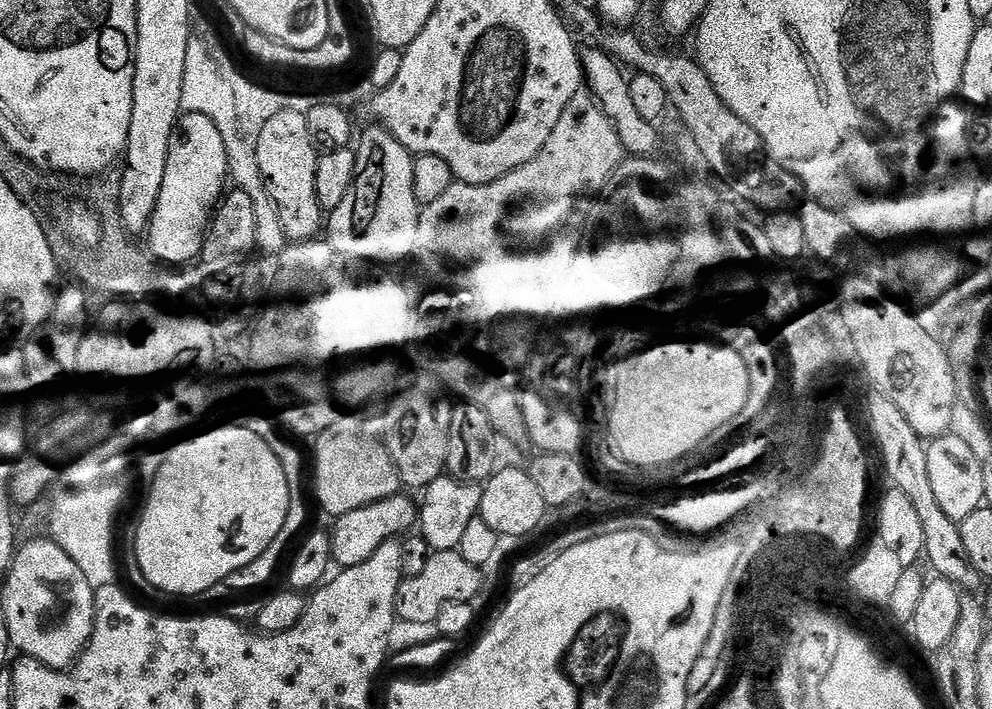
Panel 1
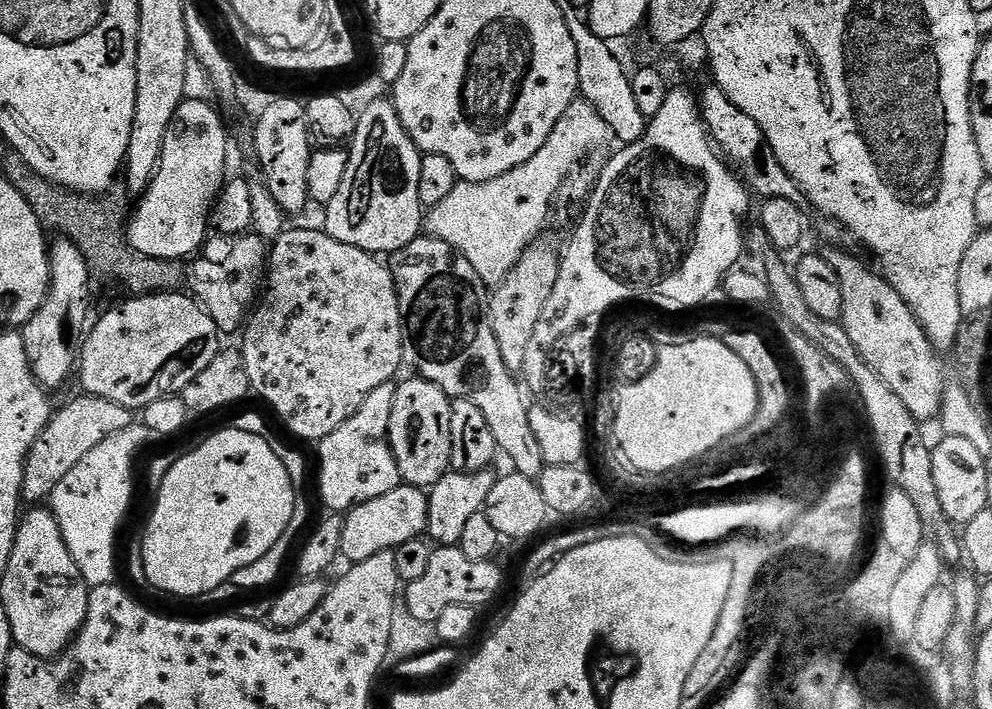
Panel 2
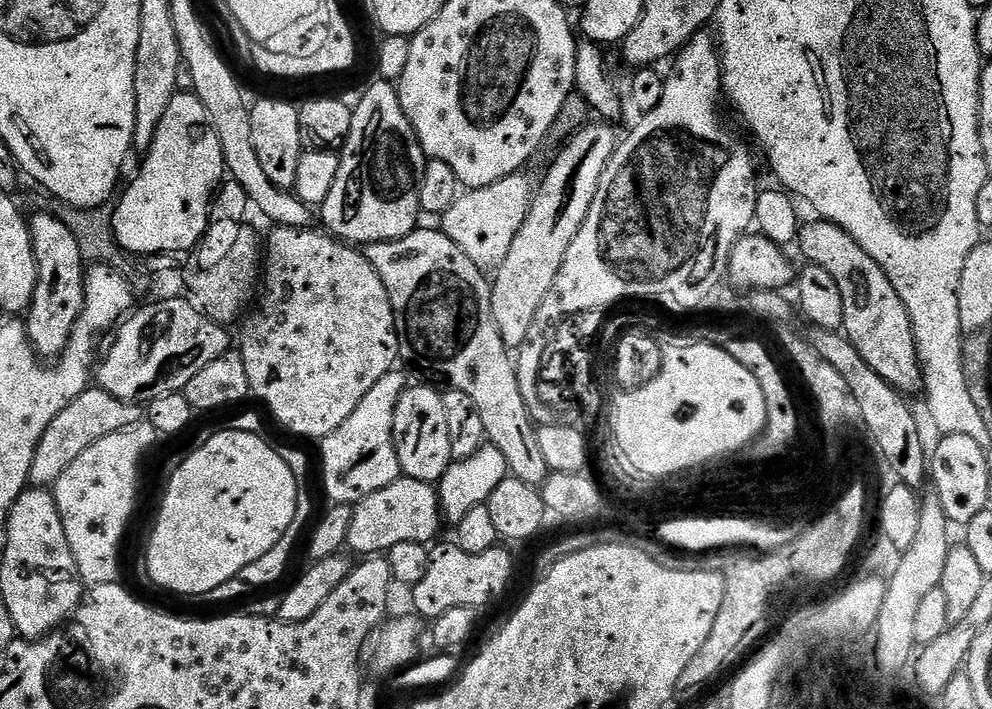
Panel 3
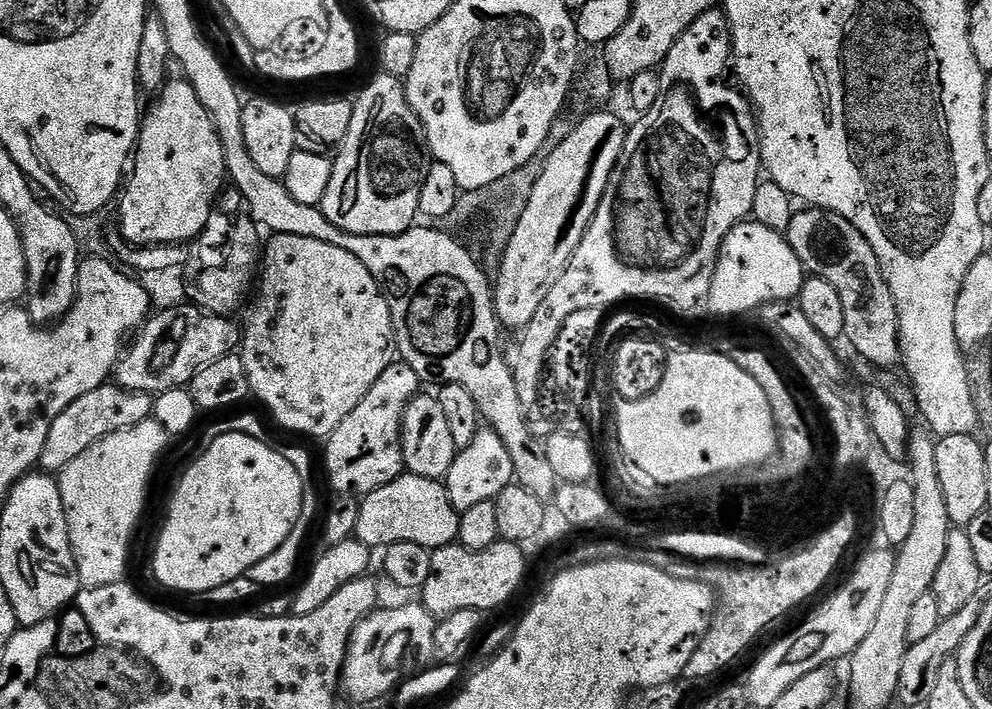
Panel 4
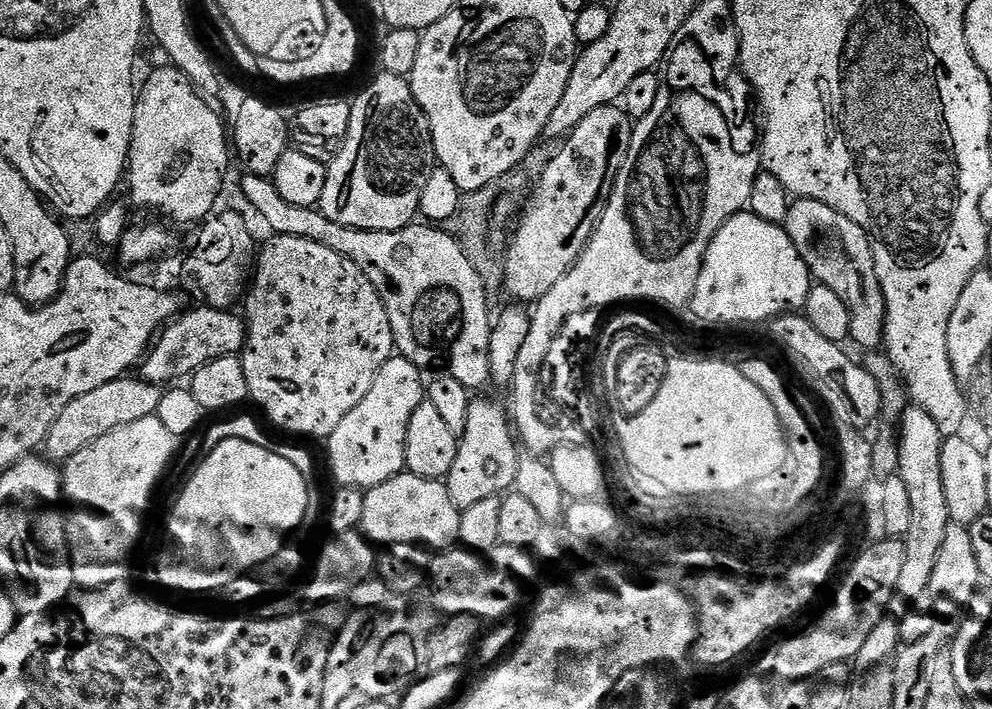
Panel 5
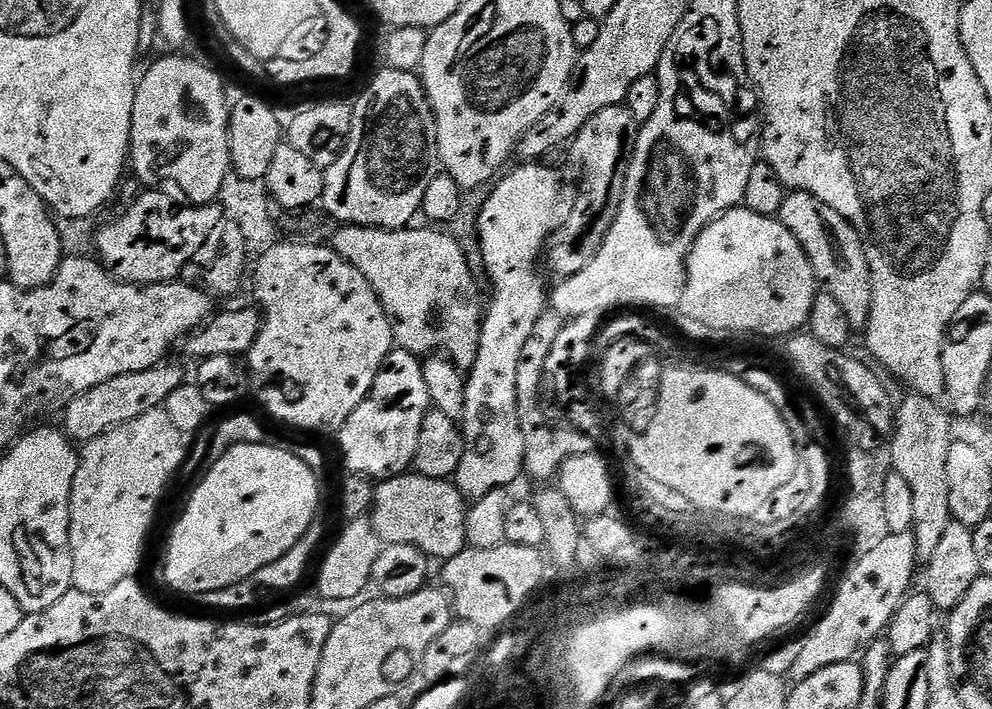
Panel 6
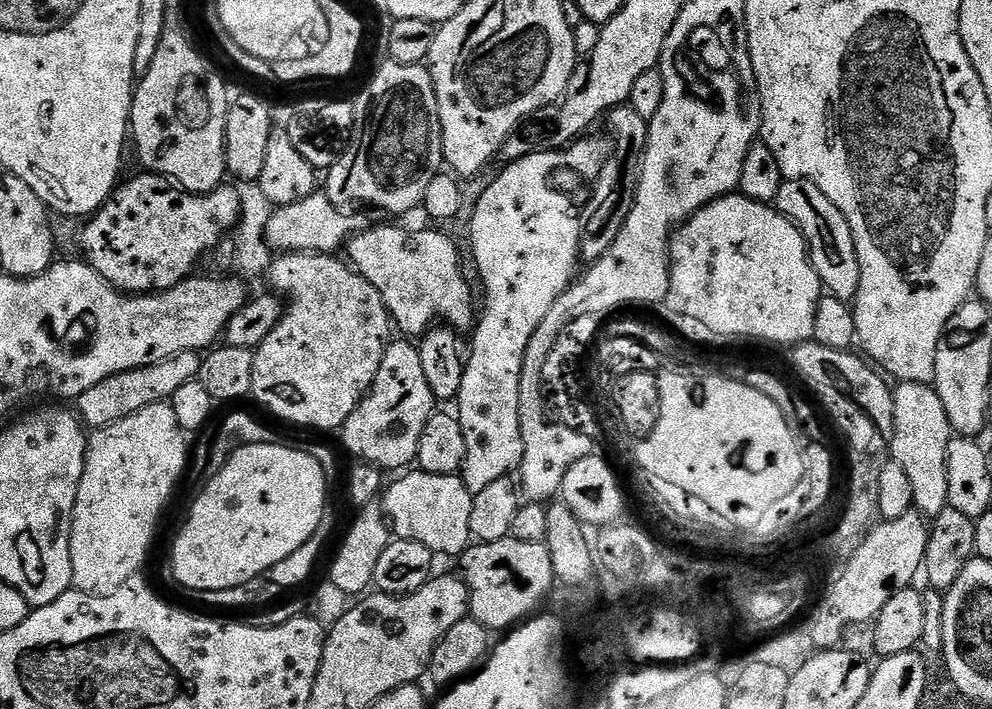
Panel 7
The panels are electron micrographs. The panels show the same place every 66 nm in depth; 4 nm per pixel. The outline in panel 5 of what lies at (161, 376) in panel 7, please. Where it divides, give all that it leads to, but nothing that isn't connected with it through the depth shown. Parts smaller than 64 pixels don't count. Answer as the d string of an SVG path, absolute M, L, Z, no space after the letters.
M131 375L121 376L114 382L106 382L106 386L97 386L90 390L90 394L81 394L74 398L62 414L50 426L50 434L46 441L47 455L56 462L66 462L78 450L82 450L87 444L93 444L102 434L110 434L118 426L130 426L130 422L139 422L142 418L150 418L156 415L158 402L162 402L165 389L159 384L151 384L150 381L137 378L132 380Z

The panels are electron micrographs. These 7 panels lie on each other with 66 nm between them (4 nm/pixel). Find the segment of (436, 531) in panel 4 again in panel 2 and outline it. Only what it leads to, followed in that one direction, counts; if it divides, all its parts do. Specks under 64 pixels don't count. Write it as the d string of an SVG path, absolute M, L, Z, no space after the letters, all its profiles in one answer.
M401 483L400 487L382 494L382 498L370 498L370 502L362 502L354 506L344 516L342 526L342 546L340 554L349 565L366 562L366 558L374 558L374 554L390 552L402 542L421 539L428 531L428 492L423 488L411 488L409 484Z

